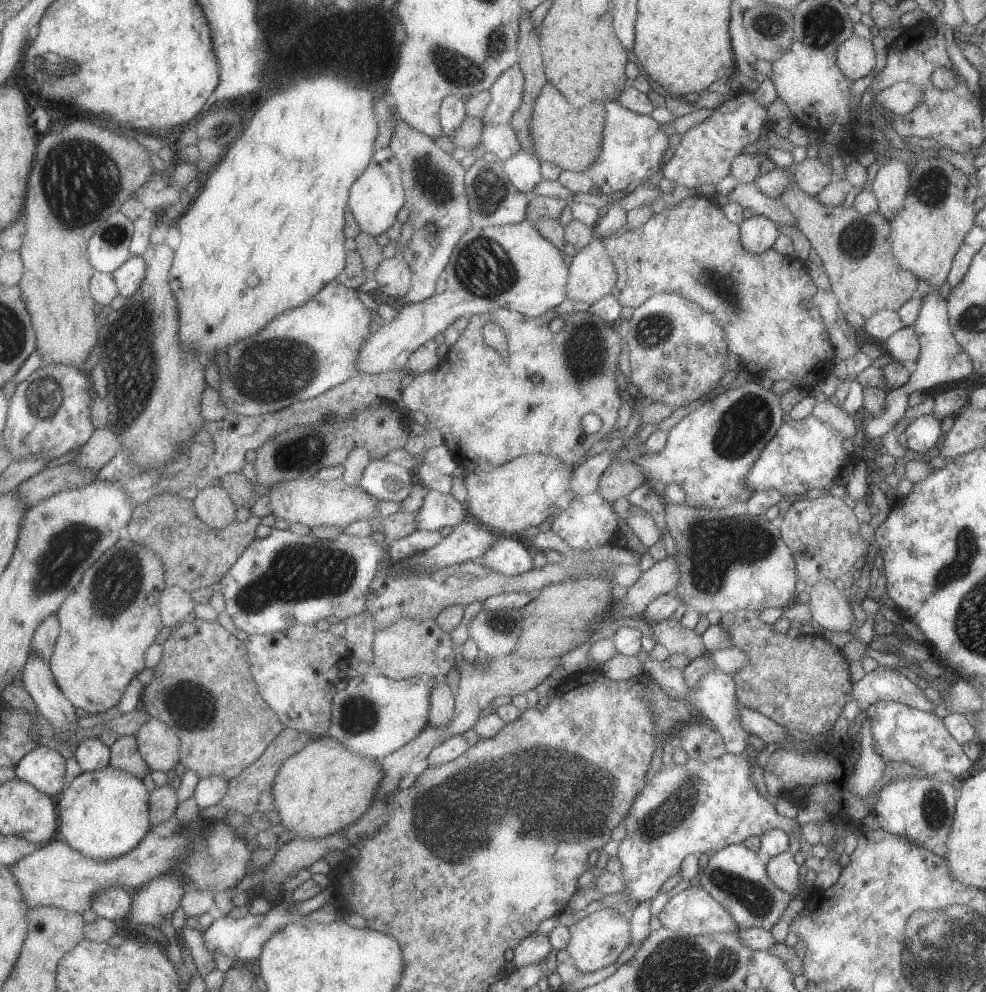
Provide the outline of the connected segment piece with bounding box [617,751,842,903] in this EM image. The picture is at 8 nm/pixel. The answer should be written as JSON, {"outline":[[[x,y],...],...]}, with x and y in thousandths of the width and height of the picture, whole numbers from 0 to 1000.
{"outline":[[[758,758],[746,761],[735,759],[726,765],[711,767],[700,763],[694,772],[685,768],[681,772],[671,772],[661,784],[657,784],[651,798],[646,804],[631,833],[636,838],[635,844],[629,849],[627,866],[631,870],[629,881],[632,886],[632,899],[647,910],[661,908],[669,899],[673,890],[691,879],[691,872],[696,863],[705,860],[711,865],[721,858],[730,858],[739,852],[754,851],[760,844],[773,844],[779,837],[792,836],[794,839],[807,841],[811,845],[811,858],[815,862],[816,873],[830,881],[827,894],[843,895],[853,883],[853,873],[848,869],[846,858],[841,859],[838,867],[830,866],[823,861],[823,852],[814,845],[812,833],[807,826],[795,825],[787,818],[783,808],[772,802],[761,782],[762,769]]]}

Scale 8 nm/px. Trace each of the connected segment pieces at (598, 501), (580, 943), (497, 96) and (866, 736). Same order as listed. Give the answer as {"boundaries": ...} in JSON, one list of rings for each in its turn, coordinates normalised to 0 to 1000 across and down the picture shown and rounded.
{"boundaries":[[[[605,495],[594,499],[581,498],[582,504],[571,509],[561,528],[561,535],[566,538],[580,553],[589,555],[604,554],[614,548],[625,549],[630,542],[629,530],[619,508]]],[[[613,915],[602,921],[597,921],[579,935],[581,946],[576,956],[579,970],[592,981],[601,981],[617,975],[625,970],[629,962],[638,954],[639,938],[638,925],[628,921],[627,918]]],[[[527,64],[515,71],[497,92],[500,103],[492,123],[519,124],[531,104],[533,83]]],[[[881,726],[874,728],[873,764],[861,786],[861,794],[870,803],[880,803],[896,782],[899,767],[888,758]]]]}

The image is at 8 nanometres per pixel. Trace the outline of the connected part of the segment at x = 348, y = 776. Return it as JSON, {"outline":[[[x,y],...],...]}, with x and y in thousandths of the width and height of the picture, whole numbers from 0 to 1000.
{"outline":[[[335,742],[320,744],[309,756],[297,761],[288,771],[279,789],[279,804],[286,831],[306,846],[329,846],[348,839],[378,817],[390,786],[388,768],[356,758],[348,749]]]}

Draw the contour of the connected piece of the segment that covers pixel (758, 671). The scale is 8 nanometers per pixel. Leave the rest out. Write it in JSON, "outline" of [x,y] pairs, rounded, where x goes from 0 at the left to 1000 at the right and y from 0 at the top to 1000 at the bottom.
{"outline":[[[753,615],[732,618],[729,628],[740,641],[740,652],[746,652],[759,661],[758,667],[748,677],[744,677],[747,706],[754,712],[768,717],[790,732],[826,743],[829,740],[842,740],[855,715],[865,706],[864,679],[862,667],[854,655],[845,651],[838,643],[827,638],[825,640],[801,643],[799,639],[790,639],[785,631],[770,625],[769,616]]]}

